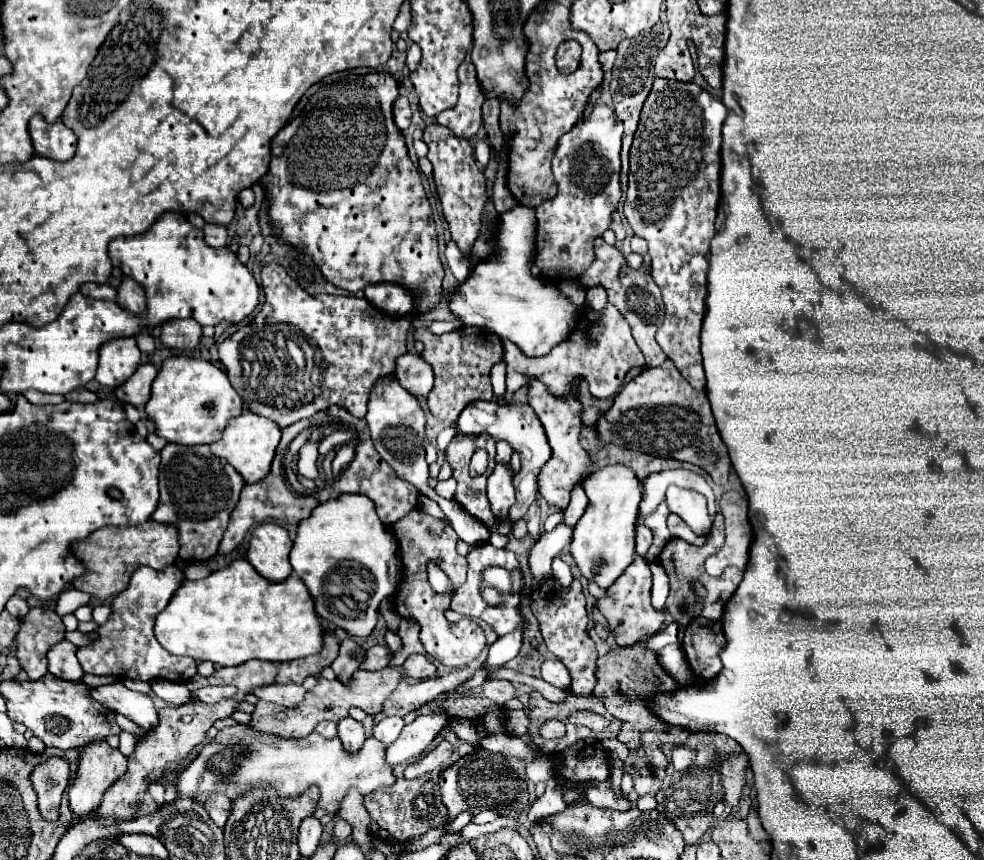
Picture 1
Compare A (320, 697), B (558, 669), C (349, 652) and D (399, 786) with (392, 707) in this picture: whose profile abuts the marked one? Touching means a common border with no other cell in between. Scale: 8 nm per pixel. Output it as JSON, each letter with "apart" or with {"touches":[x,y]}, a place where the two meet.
{"A":{"touches":[395,688]},"B":"apart","C":"apart","D":"apart"}

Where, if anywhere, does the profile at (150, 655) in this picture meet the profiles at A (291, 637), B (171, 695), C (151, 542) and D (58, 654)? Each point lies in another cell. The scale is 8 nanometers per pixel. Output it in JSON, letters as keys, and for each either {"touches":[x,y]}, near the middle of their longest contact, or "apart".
{"A":{"touches":[155,636]},"B":{"touches":[168,679]},"C":{"touches":[134,572]},"D":{"touches":[79,661]}}

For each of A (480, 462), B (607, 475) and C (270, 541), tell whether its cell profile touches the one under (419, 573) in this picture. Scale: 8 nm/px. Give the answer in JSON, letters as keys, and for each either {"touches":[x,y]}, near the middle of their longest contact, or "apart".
{"A":"apart","B":"apart","C":"apart"}

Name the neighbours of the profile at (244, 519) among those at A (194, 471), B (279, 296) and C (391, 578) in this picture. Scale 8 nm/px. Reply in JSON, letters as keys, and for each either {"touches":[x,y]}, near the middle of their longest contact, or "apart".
{"A":{"touches":[229,518]},"B":{"touches":[294,422]},"C":{"touches":[308,514]}}

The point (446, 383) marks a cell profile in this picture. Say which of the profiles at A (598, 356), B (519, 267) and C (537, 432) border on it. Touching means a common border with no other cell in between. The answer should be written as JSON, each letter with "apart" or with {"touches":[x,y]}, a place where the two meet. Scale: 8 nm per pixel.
{"A":{"touches":[502,349]},"B":{"touches":[489,331]},"C":{"touches":[472,401]}}

